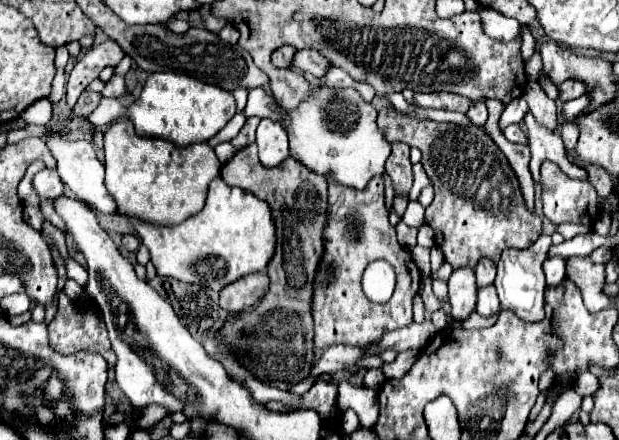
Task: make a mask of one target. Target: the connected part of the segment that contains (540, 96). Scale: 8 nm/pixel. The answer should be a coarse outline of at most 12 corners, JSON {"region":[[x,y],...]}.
{"region":[[536,80],[526,84],[526,102],[544,128],[556,128],[556,104]]}

